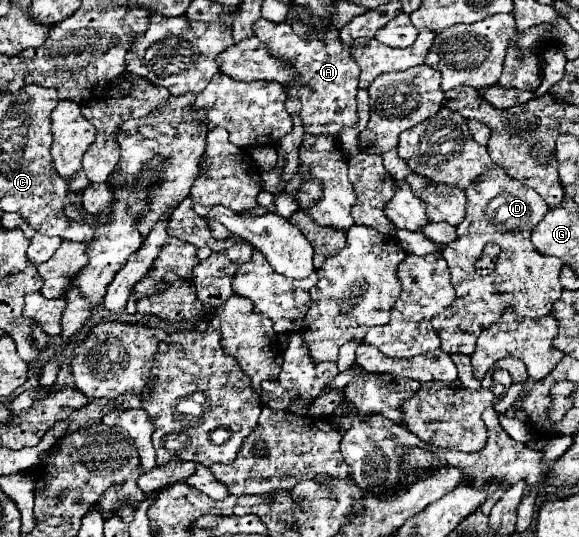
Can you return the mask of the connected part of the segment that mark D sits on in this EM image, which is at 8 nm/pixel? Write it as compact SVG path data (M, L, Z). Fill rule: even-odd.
M494 165L492 171L484 173L466 189L466 197L466 219L456 227L458 239L442 249L442 257L450 265L456 299L432 319L432 327L442 339L442 351L472 355L482 329L498 321L506 305L512 305L522 317L544 317L552 311L552 305L562 293L562 261L558 261L558 257L542 257L534 251L530 233L548 213L548 205L534 189L514 181L506 169ZM488 241L496 241L502 251L496 271L482 277L474 271L474 261L480 257Z

